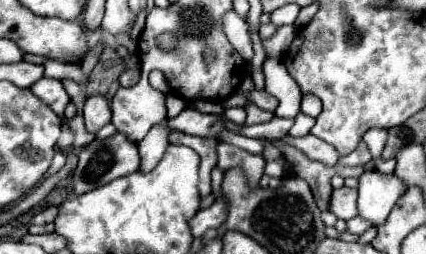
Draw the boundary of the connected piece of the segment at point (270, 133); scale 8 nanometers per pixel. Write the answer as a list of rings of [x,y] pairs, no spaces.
[[[273,117],[269,123],[243,127],[243,129],[241,129],[241,135],[245,135],[245,137],[271,137],[271,139],[281,137],[281,139],[283,139],[283,137],[289,133],[291,125],[293,125],[293,119]]]

